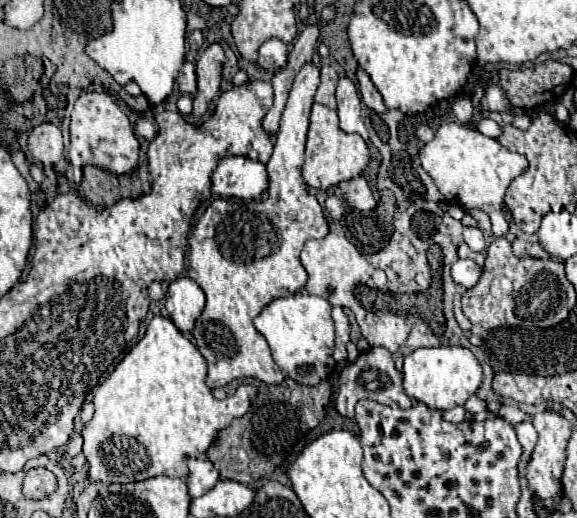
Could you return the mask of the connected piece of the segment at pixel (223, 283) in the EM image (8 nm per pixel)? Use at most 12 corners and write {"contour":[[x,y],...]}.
{"contour":[[320,70],[290,88],[268,196],[216,198],[188,238],[208,388],[284,380],[252,318],[304,288],[328,234],[300,176]]}

